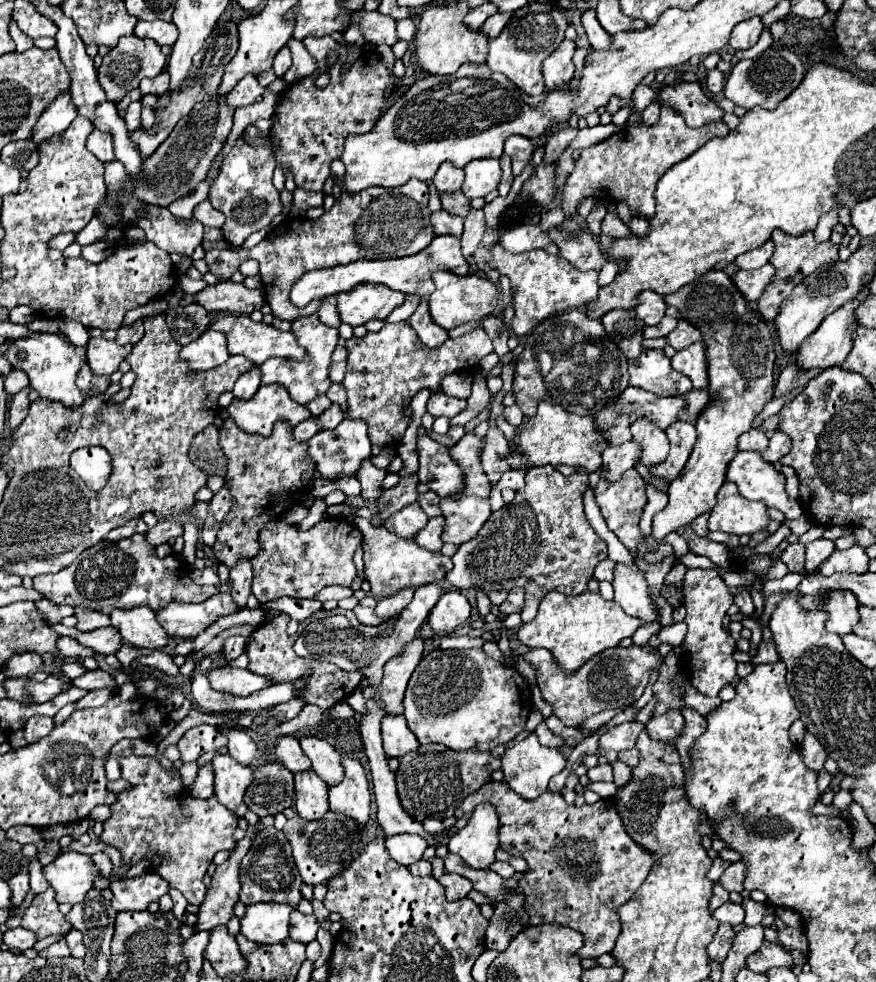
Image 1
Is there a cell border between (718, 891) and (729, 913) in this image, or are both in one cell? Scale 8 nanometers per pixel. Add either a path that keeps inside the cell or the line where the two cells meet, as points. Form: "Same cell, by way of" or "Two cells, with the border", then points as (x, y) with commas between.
Two cells, with the border (712, 914), (719, 907), (722, 907), (725, 903), (727, 903), (727, 901), (730, 900)

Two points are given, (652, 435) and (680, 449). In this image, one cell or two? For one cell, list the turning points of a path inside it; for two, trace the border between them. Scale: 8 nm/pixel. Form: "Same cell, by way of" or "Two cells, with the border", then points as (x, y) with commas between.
Two cells, with the border (652, 468), (656, 466), (656, 464), (662, 463), (662, 460), (665, 460), (667, 458), (670, 449), (670, 443), (667, 434), (665, 433), (665, 430)

